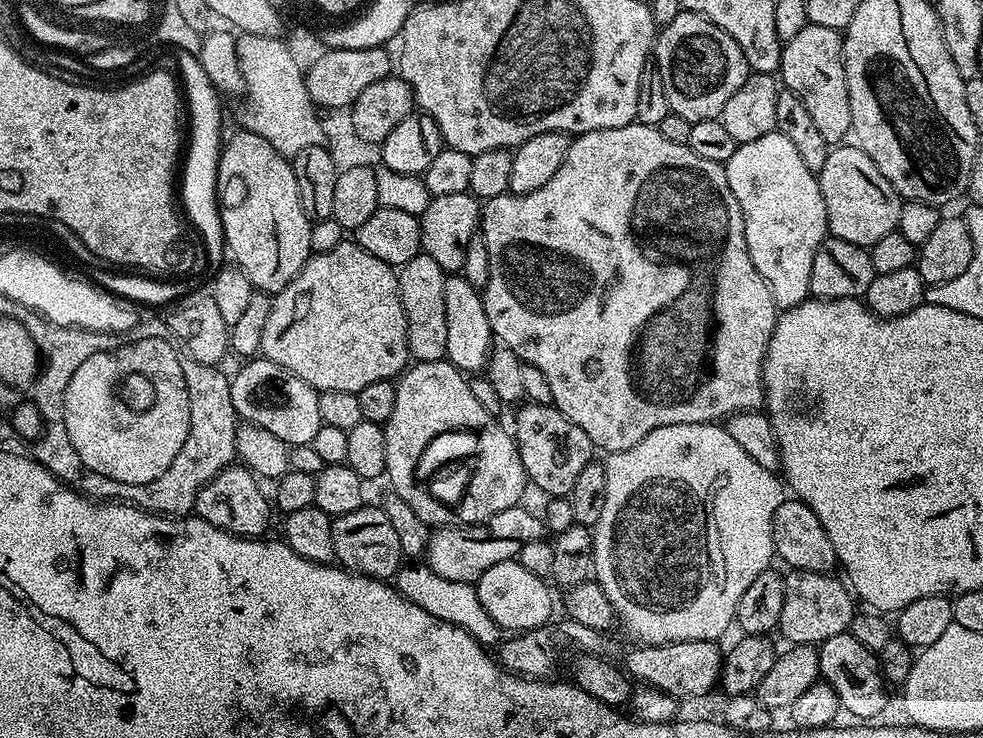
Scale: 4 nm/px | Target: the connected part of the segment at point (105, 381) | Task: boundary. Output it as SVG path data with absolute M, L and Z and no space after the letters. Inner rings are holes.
M147 320L131 332L110 338L110 346L94 350L74 368L66 402L60 402L60 424L64 426L68 444L76 444L82 458L104 478L128 482L130 488L160 490L163 480L170 474L170 462L178 460L192 436L192 392L182 380L186 358L182 358L182 350L173 343L167 323L155 324ZM128 372L138 372L148 378L148 382L140 380L136 384L142 390L148 390L154 378L158 394L154 412L144 412L146 416L126 412L114 398L126 392ZM122 412L126 412L124 420L132 426L118 426ZM92 440L96 440L96 444L92 444Z

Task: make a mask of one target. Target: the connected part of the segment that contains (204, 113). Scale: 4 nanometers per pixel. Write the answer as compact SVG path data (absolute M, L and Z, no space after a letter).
M181 51L179 79L182 81L182 96L186 101L186 120L192 123L192 137L186 140L186 155L182 160L182 179L178 184L178 192L182 197L182 208L192 219L194 227L200 231L204 239L204 248L208 251L208 260L220 266L226 260L224 227L220 221L218 193L216 191L216 175L220 165L220 99L221 93L210 82L206 70L200 64L199 55Z

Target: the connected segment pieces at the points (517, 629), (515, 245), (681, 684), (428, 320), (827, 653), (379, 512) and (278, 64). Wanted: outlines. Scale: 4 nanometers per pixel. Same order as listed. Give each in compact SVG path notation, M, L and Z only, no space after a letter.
M519 559L498 562L498 566L490 566L475 581L478 602L486 609L486 614L498 622L498 626L505 633L519 634L532 632L536 628L543 628L552 616L552 592L548 580L538 578L538 574L530 574L526 566L522 566Z
M633 122L610 130L581 132L572 140L570 150L566 154L566 162L562 162L562 166L558 166L558 170L554 173L554 178L550 178L550 182L546 182L546 186L538 186L538 190L534 190L530 194L508 192L505 196L483 201L479 235L486 246L486 254L490 254L490 278L482 290L482 295L486 318L492 327L493 337L503 347L510 349L521 362L542 370L543 376L546 377L546 382L550 385L552 404L562 414L566 414L566 418L570 418L570 422L574 422L574 426L578 426L583 430L586 438L590 438L593 449L600 451L601 448L604 454L630 450L630 446L638 446L638 442L642 442L642 438L646 438L646 434L650 434L650 430L658 430L662 426L720 422L729 416L733 416L735 412L750 412L765 407L764 381L762 379L764 375L764 358L768 355L768 343L774 334L778 309L774 298L770 294L770 286L762 278L762 274L758 274L758 270L754 270L754 262L750 262L742 210L738 206L738 198L734 198L734 194L730 190L730 182L724 173L724 164L715 164L710 158L698 158L698 154L694 154L694 150L690 150L687 144L670 142L670 138L662 138L659 127L651 124Z
M687 640L673 644L640 646L637 647L637 652L625 654L622 667L633 681L649 688L656 688L668 696L704 696L720 682L725 657L722 648L720 652L720 646L714 640Z
M423 254L399 265L396 281L400 287L402 310L408 319L408 346L413 361L434 362L448 355L446 350L446 297L443 294L445 273L434 258Z
M851 631L834 634L834 638L826 638L826 642L819 645L818 651L823 683L830 685L834 694L838 694L841 709L847 715L849 712L850 715L857 716L857 721L875 721L879 717L876 715L888 704L887 690L889 691L880 669L879 655L866 650L866 646L862 646L862 642L858 642L858 638L854 638Z
M365 506L353 510L350 514L335 517L332 522L334 530L334 554L339 567L357 575L373 576L375 580L391 581L402 567L402 553L398 542L398 533L390 526L383 507Z
M241 33L236 39L236 53L246 94L246 110L241 125L265 138L274 150L289 158L309 146L325 145L321 117L309 98L304 69L293 61L287 43L275 36Z

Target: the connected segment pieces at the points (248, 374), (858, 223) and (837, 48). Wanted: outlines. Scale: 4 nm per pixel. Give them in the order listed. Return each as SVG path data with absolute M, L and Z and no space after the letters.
M252 358L233 375L230 380L230 398L241 421L270 430L274 438L282 438L286 445L311 445L321 426L318 414L320 393L311 388L302 378L290 374L282 366L263 358Z
M836 146L831 149L826 158L826 166L822 166L822 170L818 174L820 189L822 190L822 202L826 202L826 218L828 219L829 233L838 238L842 238L842 242L854 242L859 248L871 248L874 242L878 242L878 238L886 238L886 234L897 231L900 227L900 205L902 197L894 190L894 186L890 186L890 182L886 182L886 178L882 178L882 170L878 170L878 166L874 166L874 162L870 162L870 158L859 146L851 146L852 148L840 148L844 146Z
M808 23L797 36L783 41L778 76L787 91L802 98L802 106L806 106L822 138L840 142L844 135L852 132L850 94L846 90L844 69L844 38L837 29Z

